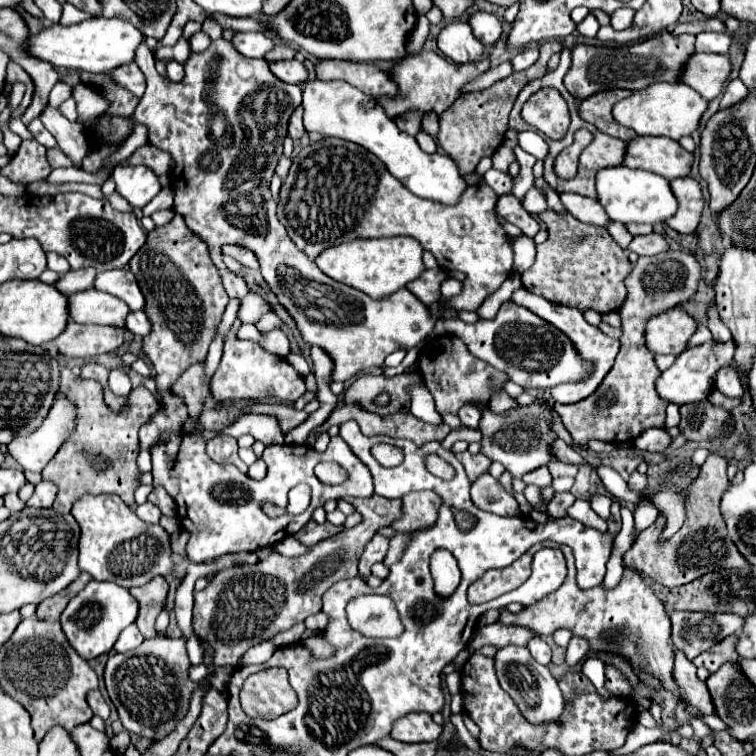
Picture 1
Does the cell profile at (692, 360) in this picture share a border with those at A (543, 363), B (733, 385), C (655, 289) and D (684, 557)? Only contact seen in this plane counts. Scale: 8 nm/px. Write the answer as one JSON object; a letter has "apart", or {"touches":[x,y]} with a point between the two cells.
{"A":"apart","B":{"touches":[715,373]},"C":{"touches":[656,390]},"D":"apart"}

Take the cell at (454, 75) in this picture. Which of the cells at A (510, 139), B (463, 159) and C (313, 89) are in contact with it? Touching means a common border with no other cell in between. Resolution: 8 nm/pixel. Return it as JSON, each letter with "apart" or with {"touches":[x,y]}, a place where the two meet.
{"A":"apart","B":{"touches":[450,105]},"C":{"touches":[384,109]}}

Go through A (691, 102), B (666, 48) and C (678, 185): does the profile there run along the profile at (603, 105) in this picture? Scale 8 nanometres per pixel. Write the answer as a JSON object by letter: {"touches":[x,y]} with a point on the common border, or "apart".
{"A":{"touches":[619,122]},"B":{"touches":[607,89]},"C":"apart"}

